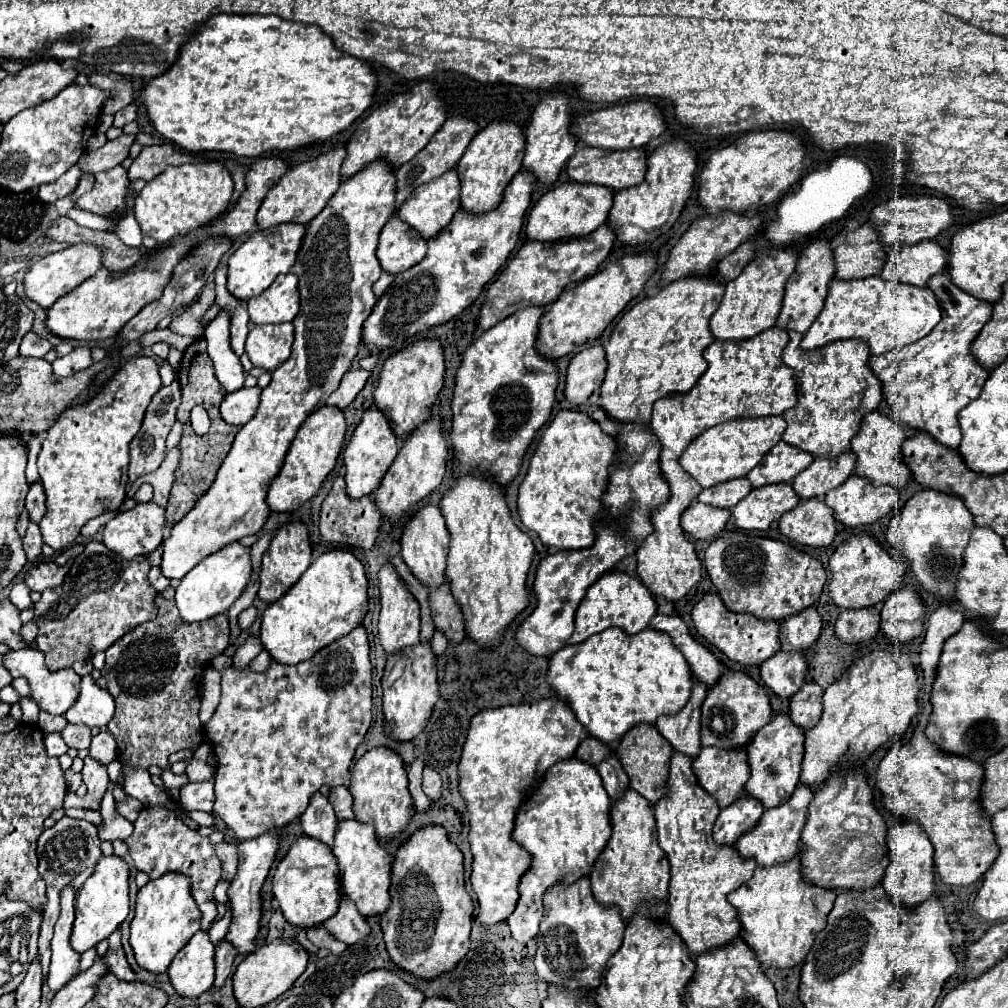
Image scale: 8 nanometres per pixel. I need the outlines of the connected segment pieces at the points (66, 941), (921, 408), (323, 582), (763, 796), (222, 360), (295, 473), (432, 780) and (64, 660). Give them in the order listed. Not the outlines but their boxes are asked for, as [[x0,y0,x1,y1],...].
[[46,884,80,992],[868,272,992,450],[260,550,368,664],[744,714,804,810],[204,312,244,392],[266,406,346,512],[422,768,442,802],[34,542,156,672]]

